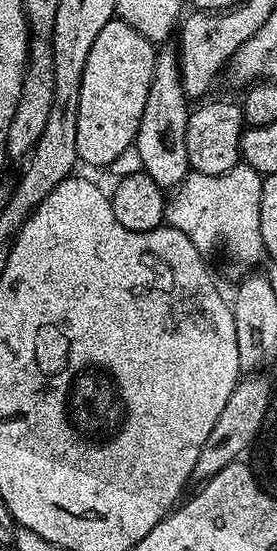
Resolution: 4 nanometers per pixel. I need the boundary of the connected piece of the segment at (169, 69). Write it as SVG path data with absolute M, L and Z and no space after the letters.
M163 45L154 55L152 84L148 84L148 100L144 100L144 116L140 116L140 128L133 145L142 161L141 169L156 180L163 192L173 191L191 173L186 143L191 109L182 87L178 51L173 45Z

